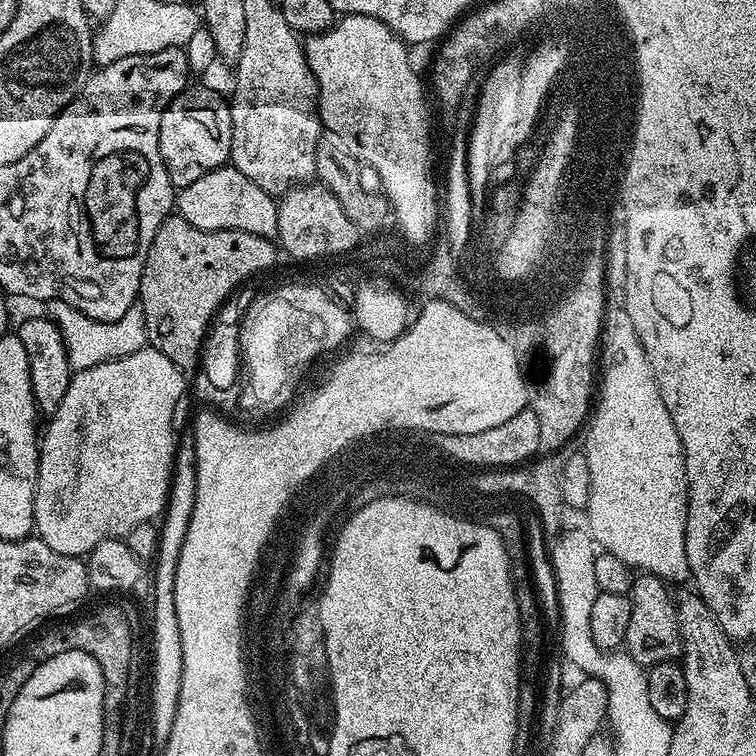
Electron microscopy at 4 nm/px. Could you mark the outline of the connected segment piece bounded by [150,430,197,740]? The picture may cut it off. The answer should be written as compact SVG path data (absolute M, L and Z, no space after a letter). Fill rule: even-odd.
M184 431L178 440L176 457L173 460L171 490L168 492L167 506L162 521L164 524L159 527L158 551L154 558L156 568L154 570L154 600L156 605L150 608L152 627L152 660L154 666L150 682L156 686L156 736L170 738L170 730L174 726L174 714L178 710L178 694L182 686L182 634L178 630L178 618L174 610L174 578L177 577L178 558L181 557L182 542L185 541L186 532L190 526L190 518L193 517L194 502L197 501L197 468L196 468L196 443L191 431ZM154 615L160 615L160 619Z

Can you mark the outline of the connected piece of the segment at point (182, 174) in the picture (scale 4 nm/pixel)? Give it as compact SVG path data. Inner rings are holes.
M201 84L184 89L163 111L159 153L175 189L196 182L212 169L223 167L232 152L232 111L227 99Z

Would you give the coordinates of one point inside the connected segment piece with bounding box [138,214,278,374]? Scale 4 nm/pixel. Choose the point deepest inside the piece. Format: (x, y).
(189, 273)

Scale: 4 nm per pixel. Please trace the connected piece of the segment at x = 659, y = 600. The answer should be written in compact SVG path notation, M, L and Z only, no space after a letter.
M647 574L637 575L632 582L630 626L626 626L624 644L627 653L643 666L676 660L682 652L676 605L673 593L668 593L668 588L669 585L660 577Z

